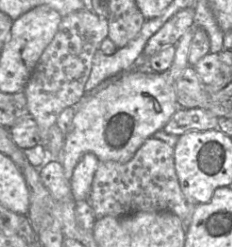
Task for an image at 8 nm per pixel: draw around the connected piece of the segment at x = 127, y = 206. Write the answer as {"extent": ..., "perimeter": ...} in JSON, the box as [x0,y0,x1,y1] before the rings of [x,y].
{"extent":[88,138,196,226],"perimeter":[[[149,138],[128,162],[99,161],[88,204],[97,218],[120,217],[135,212],[171,212],[186,226],[196,205],[184,196],[174,166],[174,147]]]}

